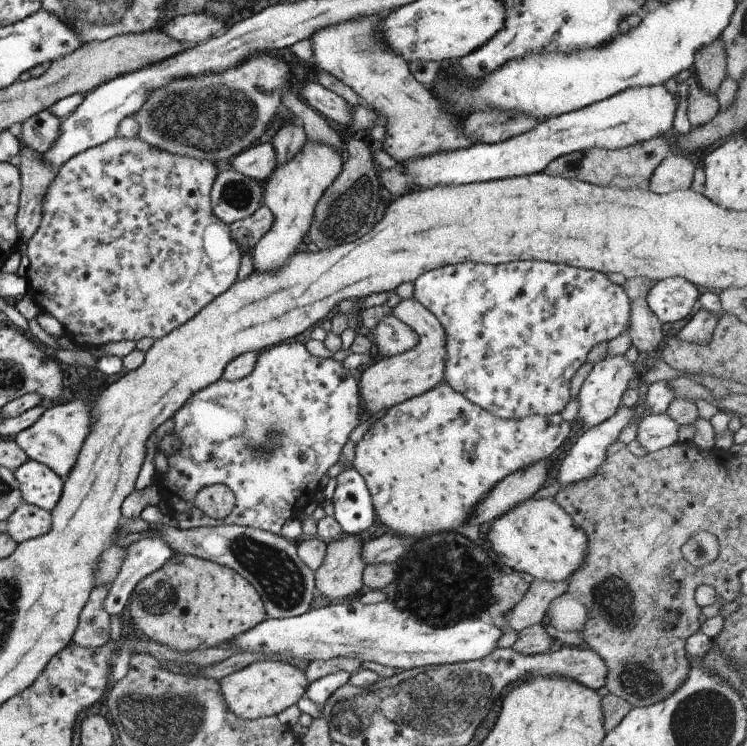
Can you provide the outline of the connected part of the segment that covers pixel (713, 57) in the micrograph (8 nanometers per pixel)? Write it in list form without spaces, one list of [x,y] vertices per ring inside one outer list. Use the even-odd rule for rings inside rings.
[[[720,36],[712,44],[702,46],[694,58],[693,75],[697,82],[704,90],[716,95],[720,83],[726,78],[728,62],[728,54]]]

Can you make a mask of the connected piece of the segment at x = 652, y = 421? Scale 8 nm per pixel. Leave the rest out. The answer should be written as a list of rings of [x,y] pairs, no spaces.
[[[667,413],[648,415],[638,421],[636,441],[647,453],[658,452],[679,442],[680,428]]]

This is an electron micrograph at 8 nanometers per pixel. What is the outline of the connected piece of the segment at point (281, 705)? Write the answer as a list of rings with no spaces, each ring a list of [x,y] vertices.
[[[273,659],[256,661],[238,672],[233,672],[230,676],[224,676],[219,682],[224,702],[238,718],[244,718],[244,720],[279,714],[305,696],[309,685],[305,670],[292,666],[290,662]]]

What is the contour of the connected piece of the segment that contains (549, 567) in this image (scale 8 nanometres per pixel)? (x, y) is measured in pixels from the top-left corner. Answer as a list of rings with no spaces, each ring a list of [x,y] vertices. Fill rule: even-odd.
[[[532,496],[524,502],[518,502],[512,510],[506,510],[506,514],[502,514],[500,518],[489,524],[486,540],[498,555],[498,560],[516,573],[526,572],[538,580],[560,582],[566,578],[569,579],[586,561],[586,544],[588,544],[586,533],[552,497],[534,498]]]

